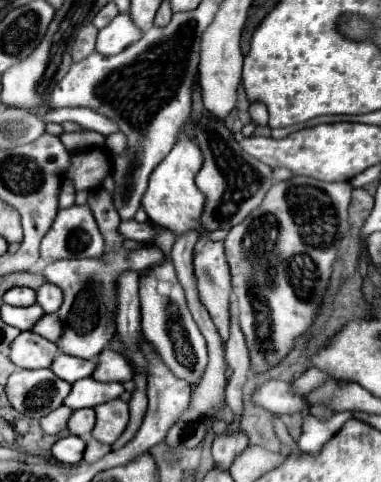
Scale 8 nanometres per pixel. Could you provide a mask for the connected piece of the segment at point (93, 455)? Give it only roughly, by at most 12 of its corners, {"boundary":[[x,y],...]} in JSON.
{"boundary":[[87,439],[83,461],[95,463],[111,451],[95,439]]}

